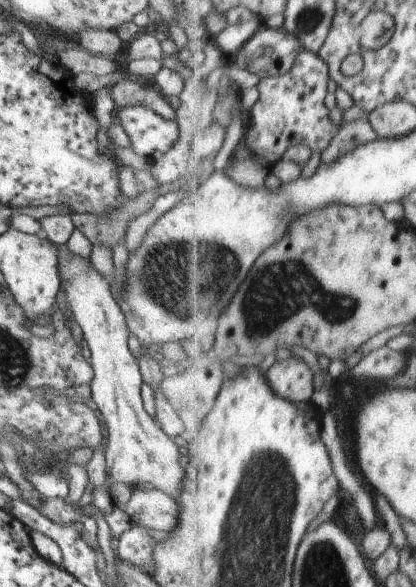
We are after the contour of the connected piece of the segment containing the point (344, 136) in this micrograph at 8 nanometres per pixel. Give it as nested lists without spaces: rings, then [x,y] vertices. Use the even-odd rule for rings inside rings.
[[[368,120],[344,122],[342,132],[335,137],[333,144],[321,156],[321,164],[332,165],[341,157],[355,152],[360,145],[372,143],[379,138]]]

